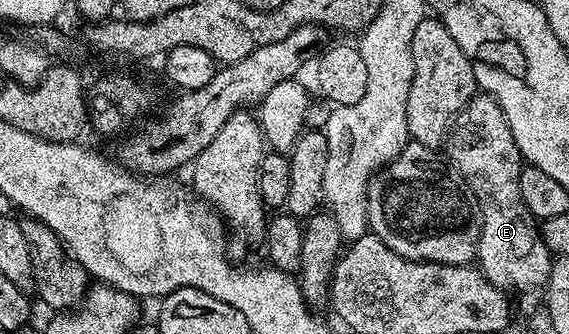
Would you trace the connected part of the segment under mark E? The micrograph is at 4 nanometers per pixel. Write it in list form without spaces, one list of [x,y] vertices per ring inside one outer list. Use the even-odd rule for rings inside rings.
[[[476,93],[451,121],[445,139],[445,154],[459,177],[467,183],[479,211],[477,268],[489,284],[519,297],[519,306],[531,314],[540,309],[551,275],[553,255],[543,243],[536,218],[521,200],[519,149],[509,132],[505,112],[489,94]]]

